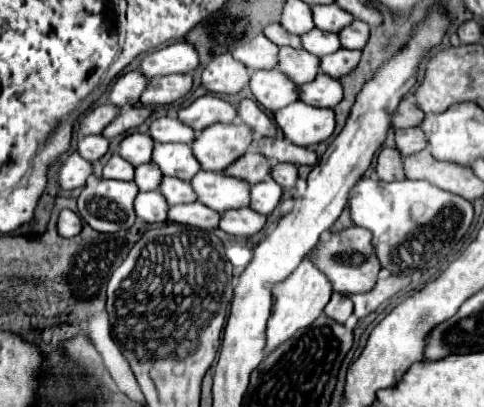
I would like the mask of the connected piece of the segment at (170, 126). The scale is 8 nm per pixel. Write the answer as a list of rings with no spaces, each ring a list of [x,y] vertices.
[[[159,117],[151,123],[149,133],[155,141],[159,143],[187,143],[191,145],[191,141],[195,139],[195,131],[189,129],[189,125],[181,123],[179,119],[173,117]]]

